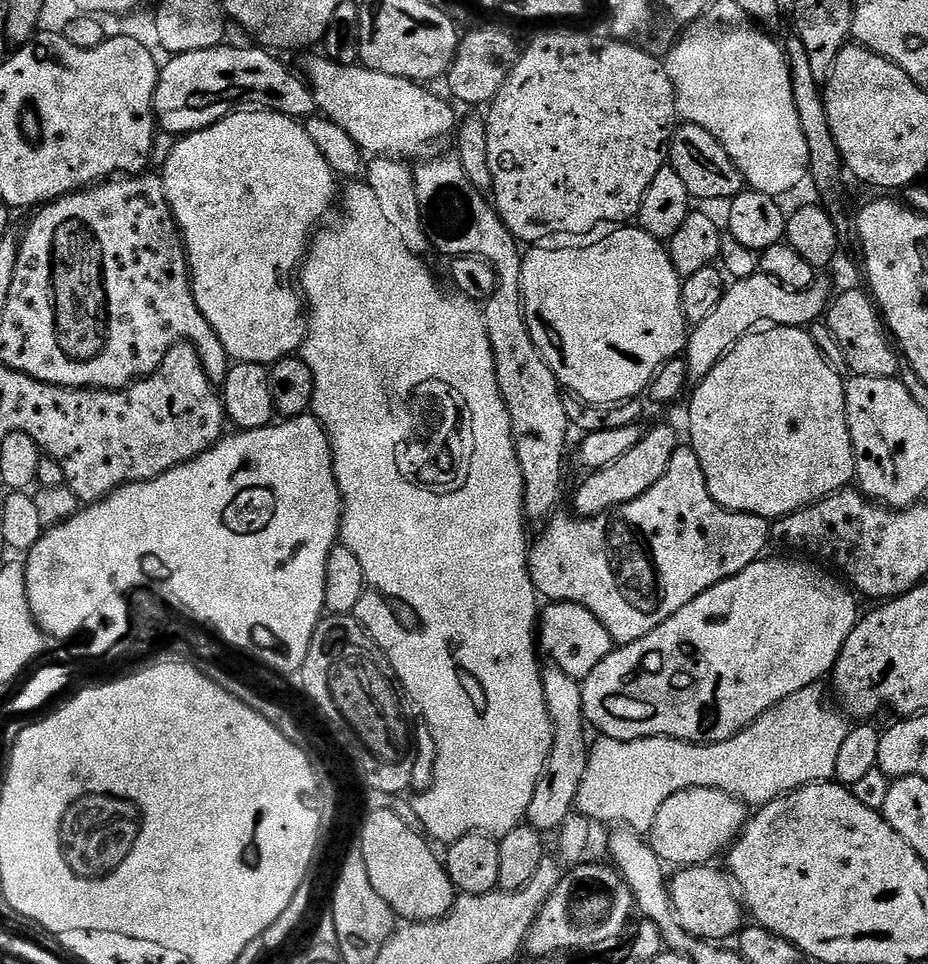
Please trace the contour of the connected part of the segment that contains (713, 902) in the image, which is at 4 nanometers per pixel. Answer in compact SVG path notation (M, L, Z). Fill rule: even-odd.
M716 866L681 867L677 871L680 873L674 878L671 877L668 893L682 930L686 930L698 940L728 942L745 927L746 912L734 891L733 881L723 871L720 873L718 869L712 867Z

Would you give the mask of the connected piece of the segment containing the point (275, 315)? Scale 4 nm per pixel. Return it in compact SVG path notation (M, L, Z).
M241 110L222 118L217 124L211 124L208 128L197 132L189 132L177 140L180 141L173 146L172 153L169 154L168 161L164 164L162 179L168 205L174 214L176 224L180 227L180 235L184 238L184 251L188 254L188 266L192 274L192 293L206 322L210 322L214 334L218 334L228 357L241 364L271 366L277 360L284 360L287 356L299 353L304 346L304 337L308 335L308 318L305 301L294 283L294 277L310 247L310 233L321 223L319 220L327 214L328 207L335 200L337 203L338 177L336 173L326 162L322 150L314 146L307 127L299 119L284 116L280 112Z

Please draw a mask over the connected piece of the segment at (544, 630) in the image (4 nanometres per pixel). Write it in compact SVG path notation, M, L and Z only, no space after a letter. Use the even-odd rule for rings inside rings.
M552 602L548 609L541 611L538 616L538 644L541 649L548 651L548 656L555 667L560 668L570 678L583 682L592 673L594 666L602 662L614 650L614 645L606 626L577 604L562 604Z

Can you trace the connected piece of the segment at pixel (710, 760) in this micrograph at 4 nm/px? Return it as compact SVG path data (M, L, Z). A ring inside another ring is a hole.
M815 683L798 690L798 694L790 694L790 698L763 712L738 735L718 742L715 750L710 744L689 744L686 740L669 740L666 736L648 736L644 740L597 739L597 744L595 741L591 745L586 774L582 774L582 782L578 786L576 808L592 822L601 820L604 824L616 824L612 826L648 834L666 798L687 788L712 788L712 772L720 772L720 792L735 796L748 806L763 806L797 788L805 788L807 784L831 781L838 766L838 750L842 750L842 742L846 742L850 724L847 724L849 721L839 707L824 708L824 692L820 687L819 683Z

